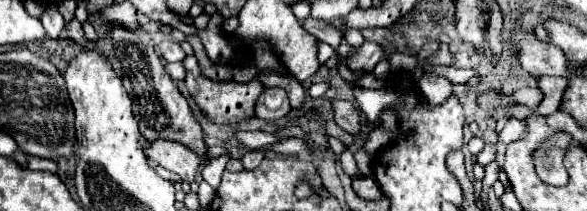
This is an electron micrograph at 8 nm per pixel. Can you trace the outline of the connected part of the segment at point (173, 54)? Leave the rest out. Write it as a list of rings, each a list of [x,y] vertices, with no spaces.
[[[166,39],[166,41],[162,41],[162,43],[158,45],[158,55],[160,55],[164,61],[182,61],[182,59],[186,57],[184,51],[182,51],[182,47],[180,47],[180,43],[170,41],[170,39]]]

